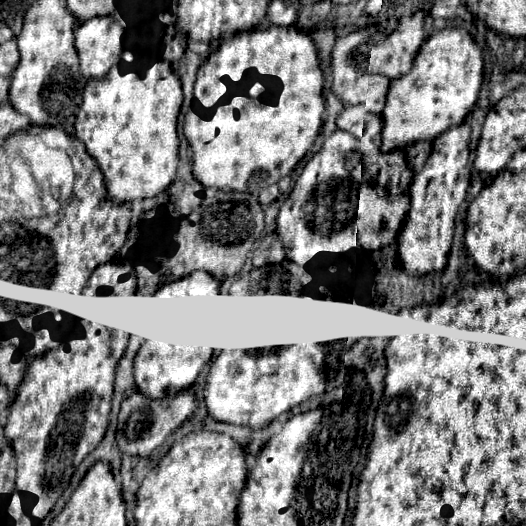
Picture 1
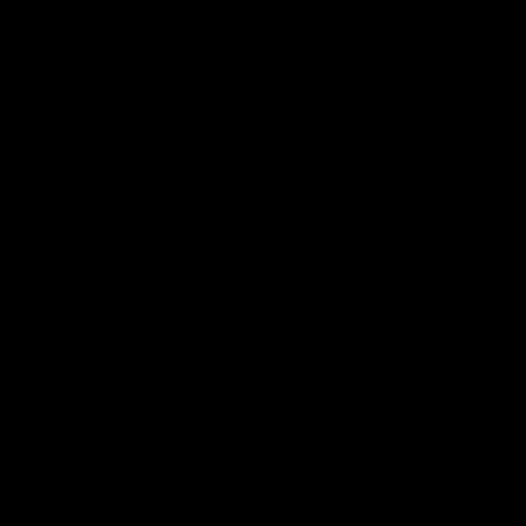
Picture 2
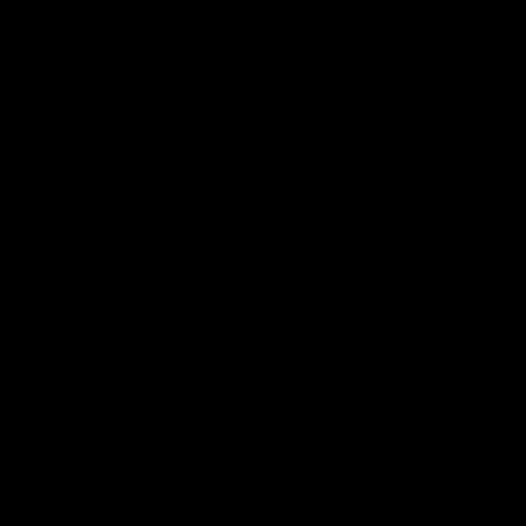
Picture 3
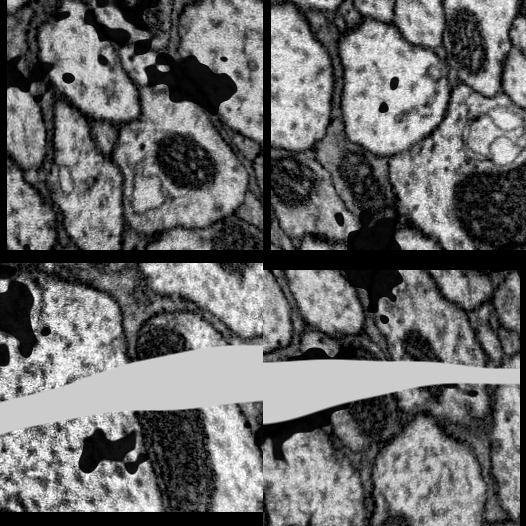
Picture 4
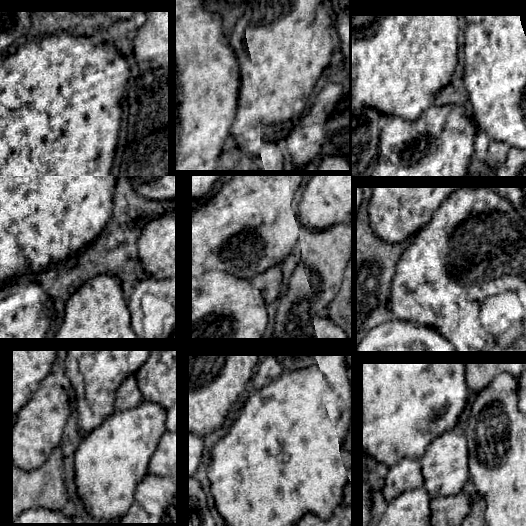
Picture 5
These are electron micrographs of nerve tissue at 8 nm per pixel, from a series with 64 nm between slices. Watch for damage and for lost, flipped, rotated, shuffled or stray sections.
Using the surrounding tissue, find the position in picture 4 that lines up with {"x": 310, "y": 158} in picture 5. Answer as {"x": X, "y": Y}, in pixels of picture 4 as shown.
{"x": 317, "y": 330}

